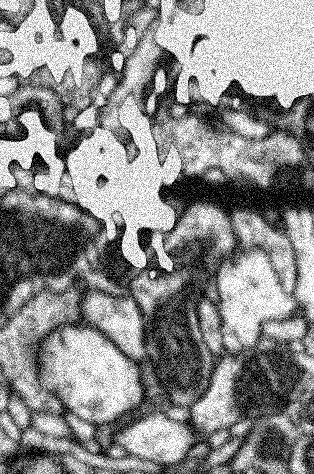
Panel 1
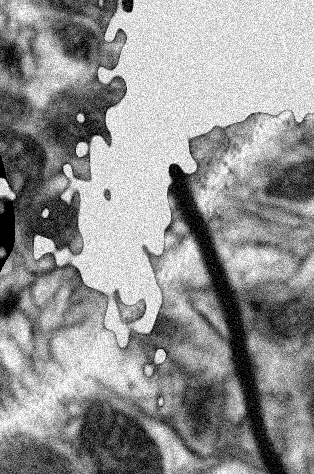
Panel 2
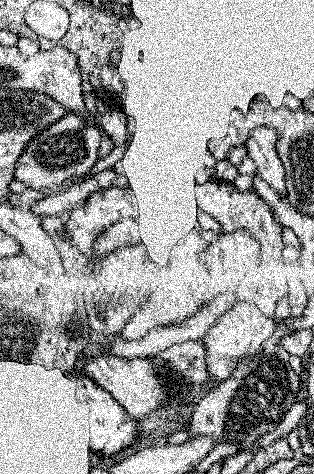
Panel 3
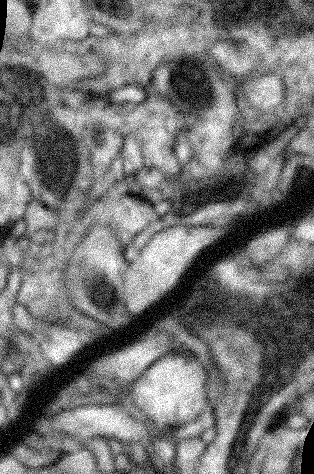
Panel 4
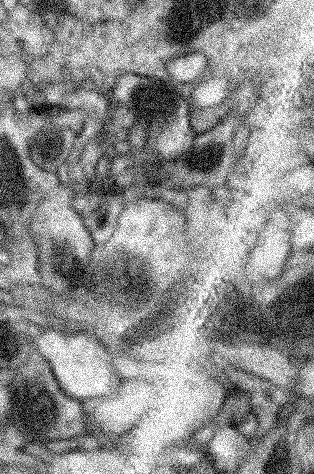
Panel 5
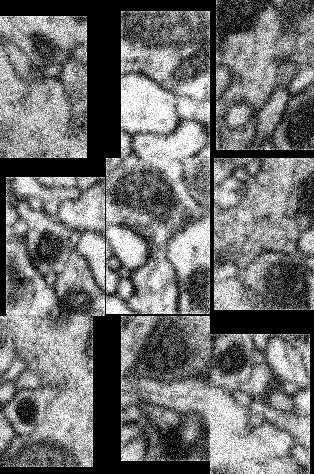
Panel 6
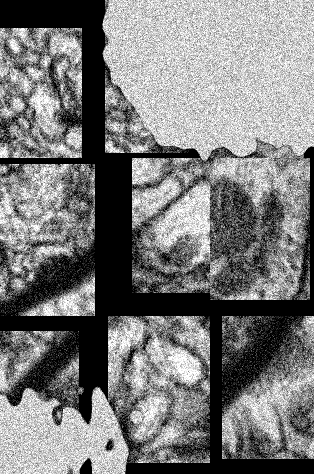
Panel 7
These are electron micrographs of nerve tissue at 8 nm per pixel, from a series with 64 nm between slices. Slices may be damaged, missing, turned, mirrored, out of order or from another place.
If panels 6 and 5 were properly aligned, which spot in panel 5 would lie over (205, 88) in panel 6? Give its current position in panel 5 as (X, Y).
(153, 354)

